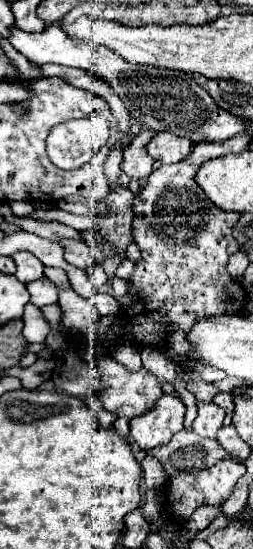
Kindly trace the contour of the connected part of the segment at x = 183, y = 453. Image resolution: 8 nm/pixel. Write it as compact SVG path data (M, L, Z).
M179 431L165 447L153 447L147 457L157 459L165 471L165 483L181 471L201 471L211 467L219 459L231 459L231 455L215 441L201 439L191 431Z

